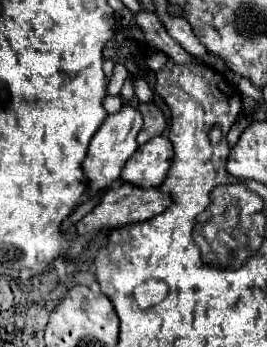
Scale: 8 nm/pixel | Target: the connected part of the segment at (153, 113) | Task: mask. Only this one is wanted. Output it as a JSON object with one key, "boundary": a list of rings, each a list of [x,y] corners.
{"boundary":[[[153,102],[139,104],[137,108],[143,116],[143,128],[137,136],[137,142],[139,142],[139,146],[143,146],[145,142],[149,142],[151,138],[159,136],[165,130],[165,118],[163,118],[163,112]]]}

